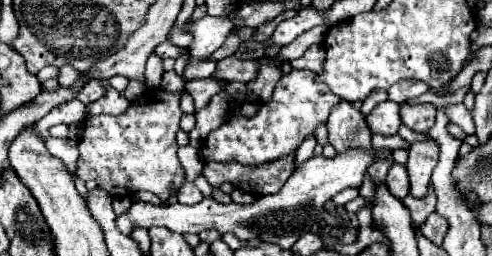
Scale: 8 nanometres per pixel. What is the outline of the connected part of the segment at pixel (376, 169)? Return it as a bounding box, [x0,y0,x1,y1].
[368,158,394,184]

